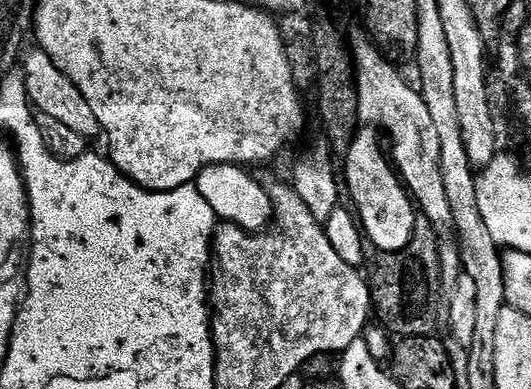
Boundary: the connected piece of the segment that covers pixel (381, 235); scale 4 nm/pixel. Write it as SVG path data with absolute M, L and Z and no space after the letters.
M363 125L357 129L343 161L345 175L356 205L356 214L368 242L372 242L381 253L404 252L415 233L417 209L386 152L381 151L379 137L381 141L380 130L374 125Z

